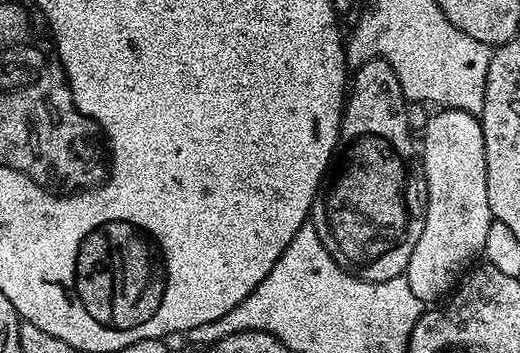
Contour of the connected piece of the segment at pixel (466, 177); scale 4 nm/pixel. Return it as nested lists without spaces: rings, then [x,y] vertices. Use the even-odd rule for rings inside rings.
[[[443,108],[434,113],[425,124],[425,133],[419,136],[419,167],[425,177],[423,234],[419,234],[419,242],[415,242],[415,250],[404,275],[411,286],[411,294],[422,302],[440,301],[458,283],[462,273],[474,263],[472,260],[484,253],[487,230],[494,219],[487,206],[487,158],[480,119],[474,113],[454,108]]]

